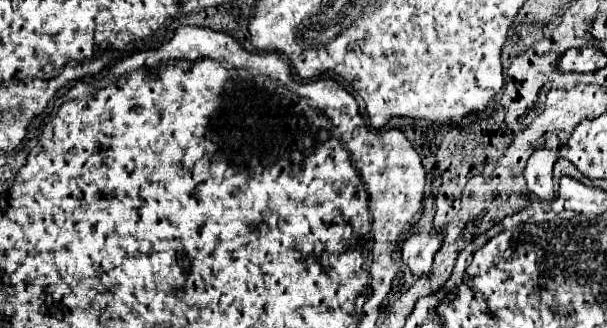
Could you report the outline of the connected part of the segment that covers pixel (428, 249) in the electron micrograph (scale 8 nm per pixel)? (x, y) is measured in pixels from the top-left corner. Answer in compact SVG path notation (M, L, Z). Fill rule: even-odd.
M416 231L402 245L402 261L412 269L414 275L428 273L434 263L434 253L442 243L442 233L438 231Z

